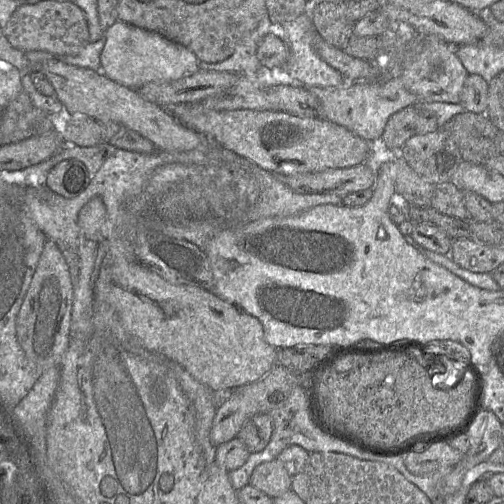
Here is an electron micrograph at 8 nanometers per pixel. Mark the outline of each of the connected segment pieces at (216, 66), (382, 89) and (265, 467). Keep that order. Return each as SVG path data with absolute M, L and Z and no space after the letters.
M265 17L257 29L236 47L234 53L229 58L217 63L199 61L200 69L256 75L263 67L257 57L257 48L266 35L272 34L269 32L271 24L270 19Z
M398 78L373 82L346 82L334 87L305 87L321 103L325 119L345 127L365 141L381 137L389 118L396 112L418 105L419 98L409 92Z
M278 459L258 465L250 478L250 485L275 499L291 490L292 476Z

